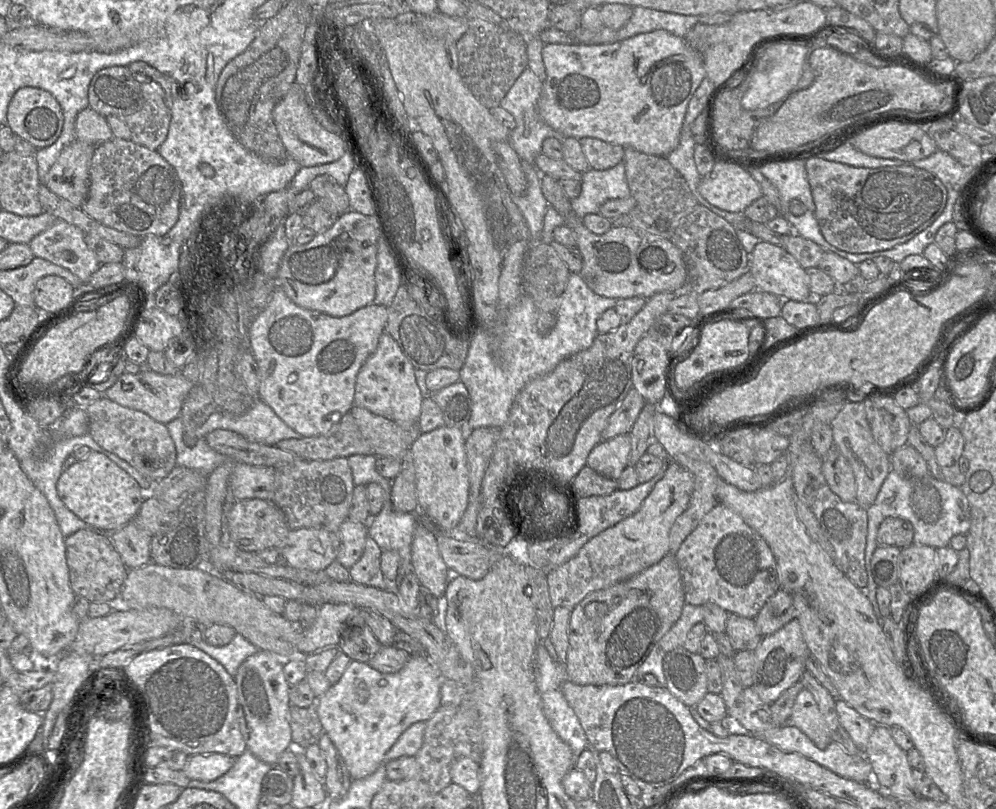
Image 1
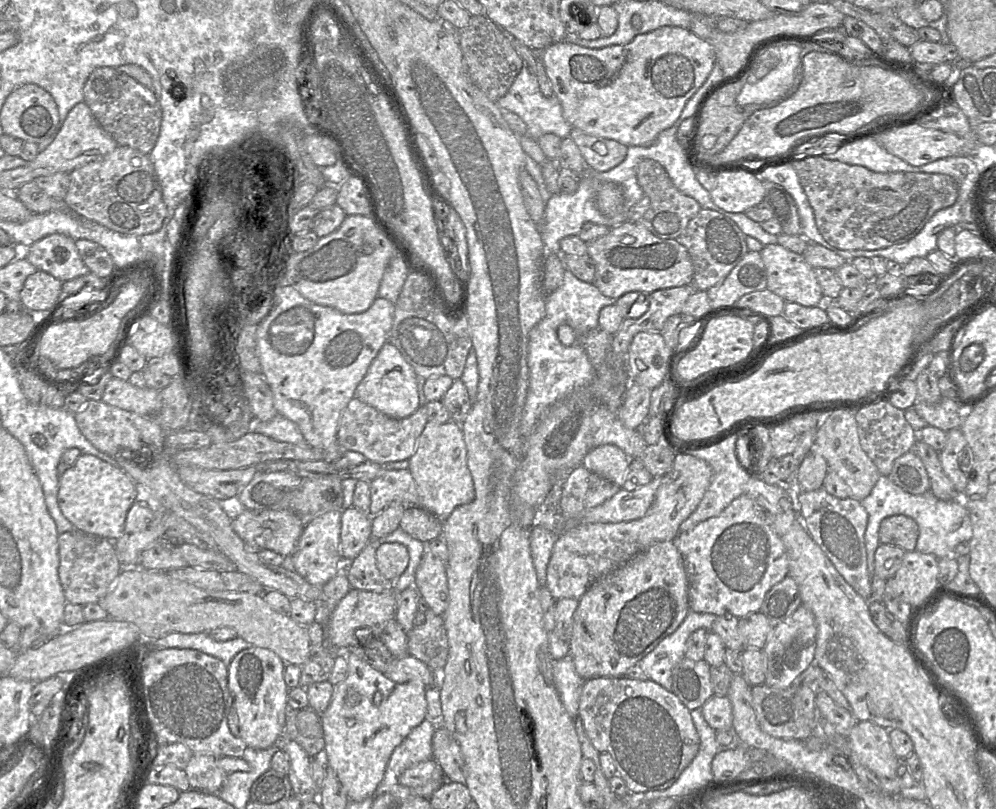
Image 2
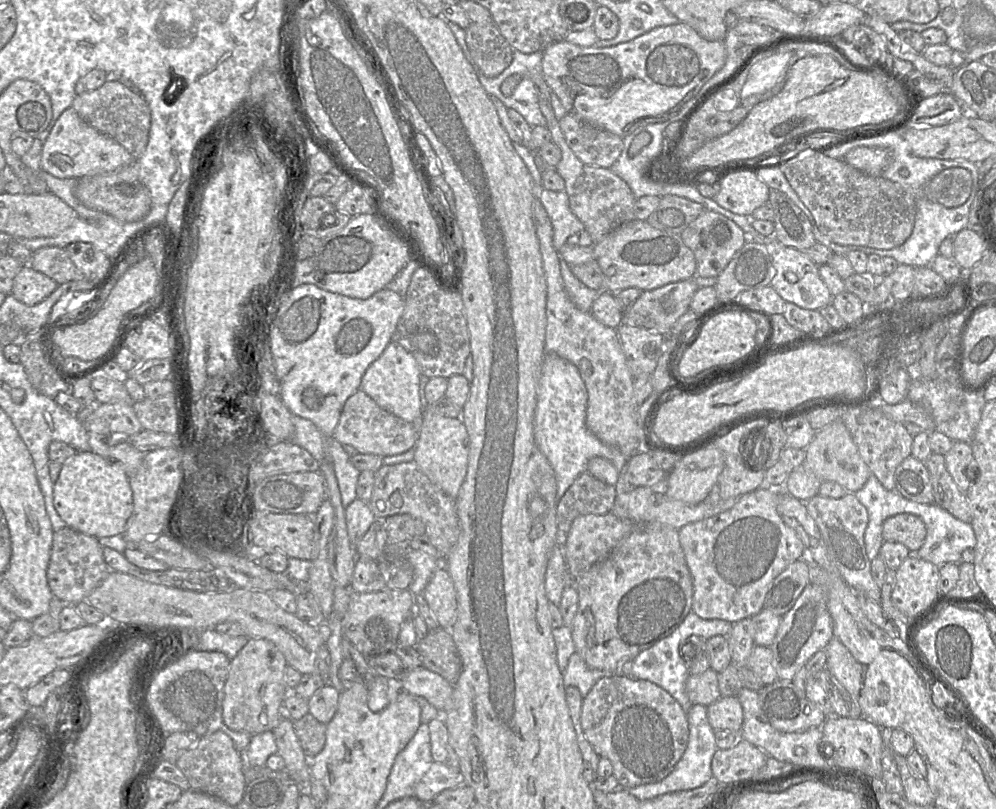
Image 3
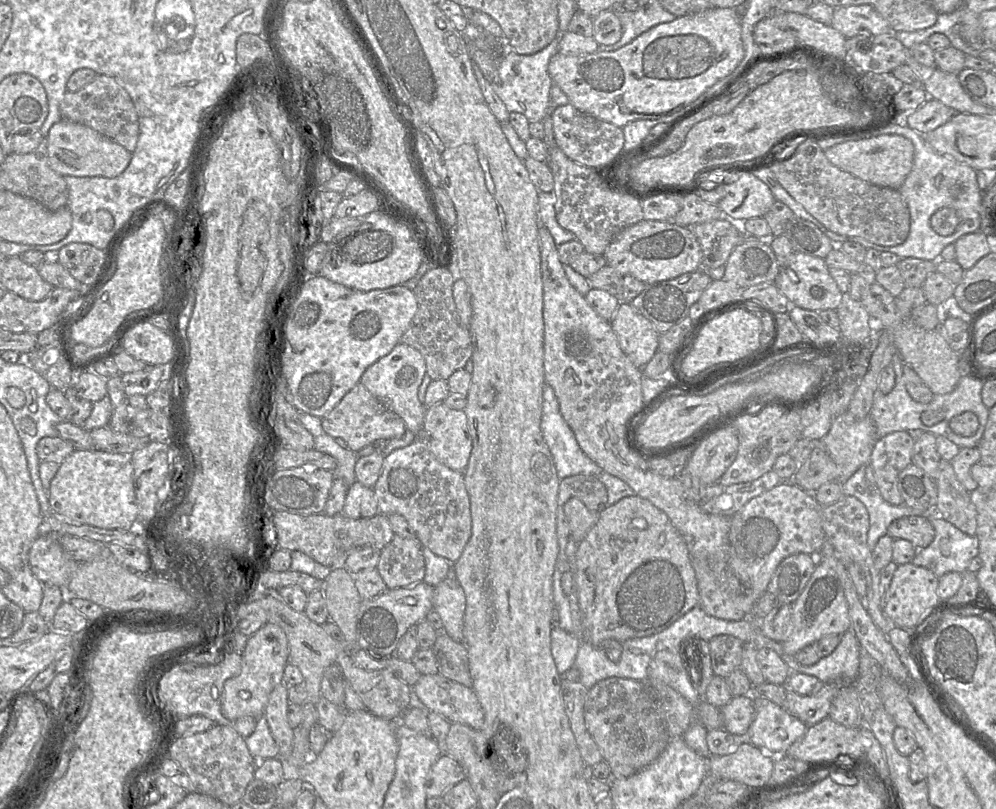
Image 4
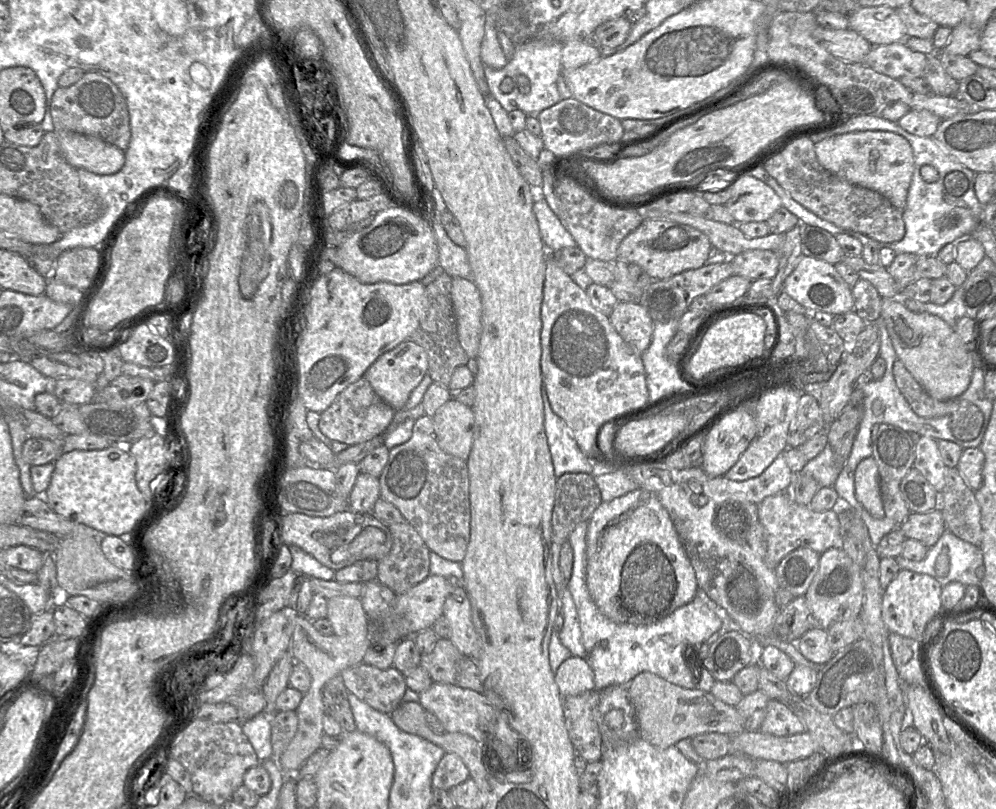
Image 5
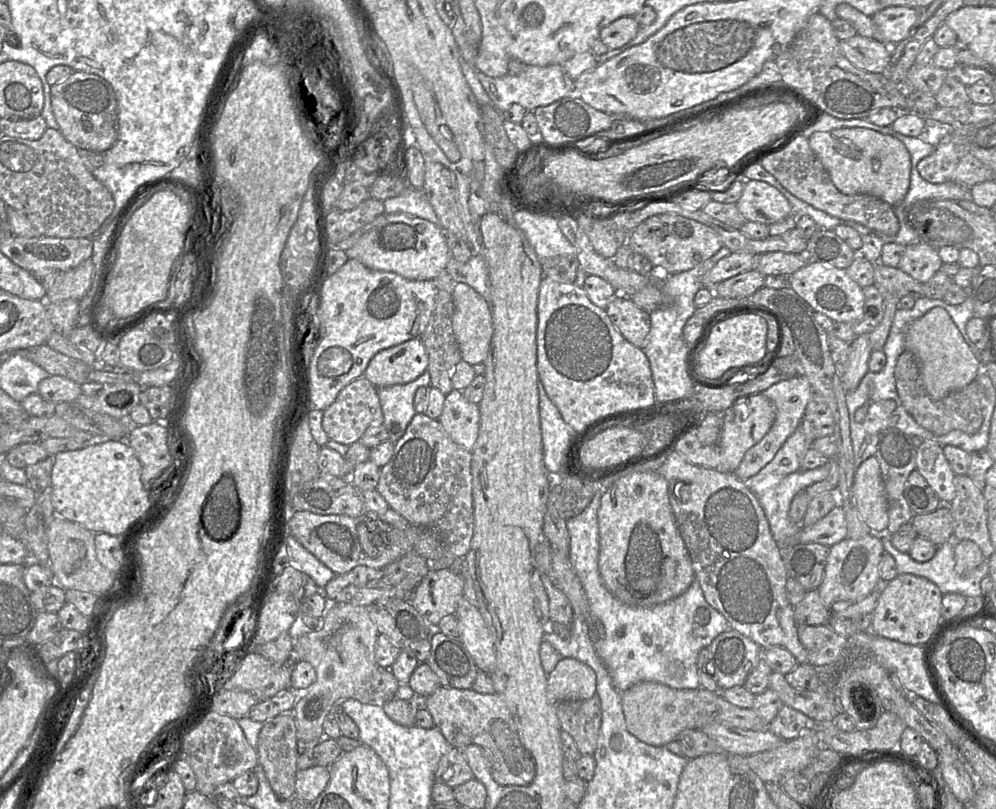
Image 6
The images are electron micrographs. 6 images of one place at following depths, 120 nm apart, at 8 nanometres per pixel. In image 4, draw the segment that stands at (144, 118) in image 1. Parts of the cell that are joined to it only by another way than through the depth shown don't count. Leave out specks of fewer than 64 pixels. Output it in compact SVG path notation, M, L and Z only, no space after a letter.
M97 75L80 90L66 91L59 104L59 111L61 119L90 127L130 153L134 152L139 136L138 116L130 95L112 77Z

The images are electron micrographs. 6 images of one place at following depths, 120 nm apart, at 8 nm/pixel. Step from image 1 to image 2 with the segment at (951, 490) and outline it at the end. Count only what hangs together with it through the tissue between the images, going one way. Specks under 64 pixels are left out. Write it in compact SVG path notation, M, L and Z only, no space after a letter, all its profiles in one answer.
M880 475L871 493L861 503L868 513L865 545L871 585L874 575L875 552L880 544L880 523L886 517L900 514L915 520L919 527L916 550L920 553L934 555L936 558L956 557L956 546L961 542L969 542L972 537L971 519L961 495L950 501L939 500L930 491L921 495L912 495L896 485L889 476Z

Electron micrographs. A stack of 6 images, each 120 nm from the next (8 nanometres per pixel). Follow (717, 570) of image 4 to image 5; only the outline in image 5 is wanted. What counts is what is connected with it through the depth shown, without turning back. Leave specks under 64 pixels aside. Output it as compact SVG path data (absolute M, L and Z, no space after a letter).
M785 491L766 497L757 508L758 519L765 531L765 562L773 569L787 554L798 548L810 548L819 554L830 548L842 549L841 525L833 510L813 511L808 505L798 504Z

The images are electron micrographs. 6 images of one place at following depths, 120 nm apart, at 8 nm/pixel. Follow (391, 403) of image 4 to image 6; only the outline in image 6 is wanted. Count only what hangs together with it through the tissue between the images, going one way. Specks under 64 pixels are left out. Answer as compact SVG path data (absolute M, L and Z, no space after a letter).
M420 338L379 351L369 362L364 377L376 388L414 381L428 368L428 354Z

